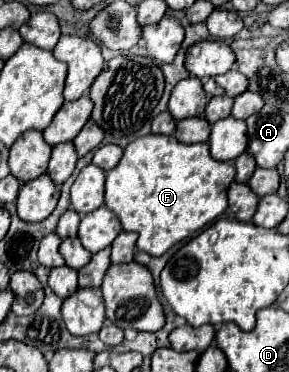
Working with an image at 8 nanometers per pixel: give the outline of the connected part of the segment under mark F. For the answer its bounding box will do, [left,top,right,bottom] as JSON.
[106,135,236,257]

